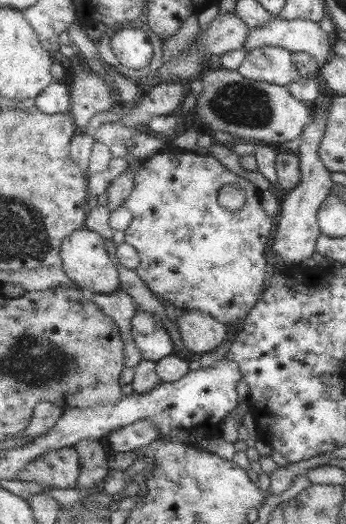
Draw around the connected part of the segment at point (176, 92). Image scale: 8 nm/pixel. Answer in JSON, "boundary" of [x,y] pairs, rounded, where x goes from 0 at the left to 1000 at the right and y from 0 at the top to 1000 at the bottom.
{"boundary":[[[514,153],[448,160],[442,172],[419,181],[387,208],[355,216],[341,233],[367,244],[416,248],[434,225],[512,216],[529,189],[546,179],[543,158],[535,153]]]}

